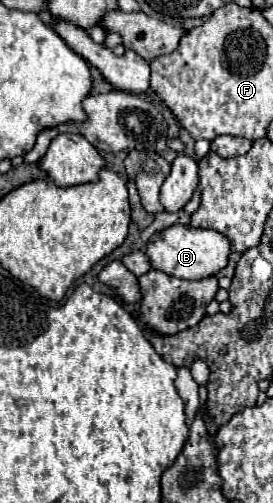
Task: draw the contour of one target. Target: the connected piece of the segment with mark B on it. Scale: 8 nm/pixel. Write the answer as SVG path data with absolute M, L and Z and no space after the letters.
M181 224L169 226L153 234L145 246L145 254L151 262L151 268L183 280L201 280L217 274L221 268L227 266L229 252L229 240L223 234L217 234L215 230L195 230Z

